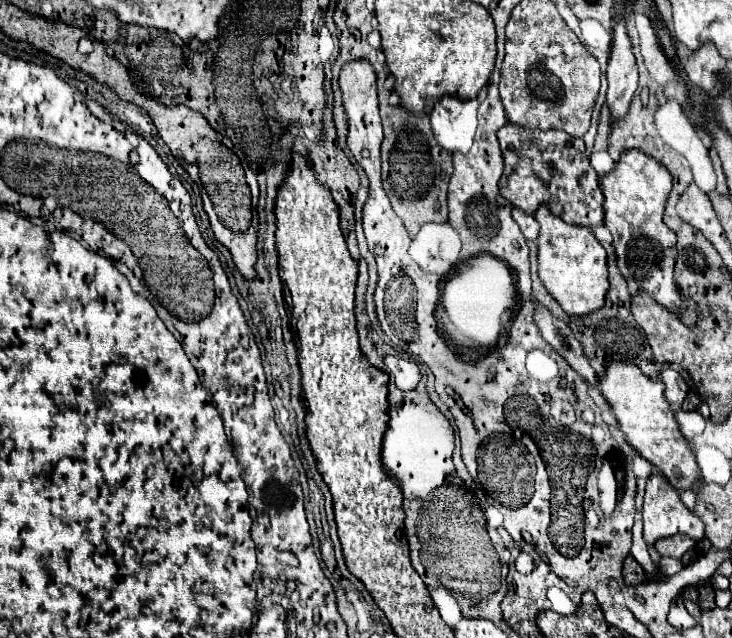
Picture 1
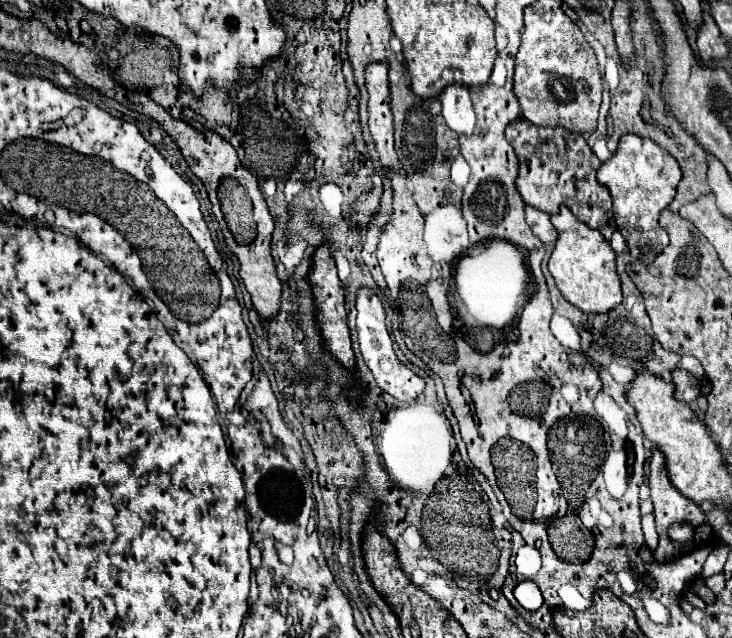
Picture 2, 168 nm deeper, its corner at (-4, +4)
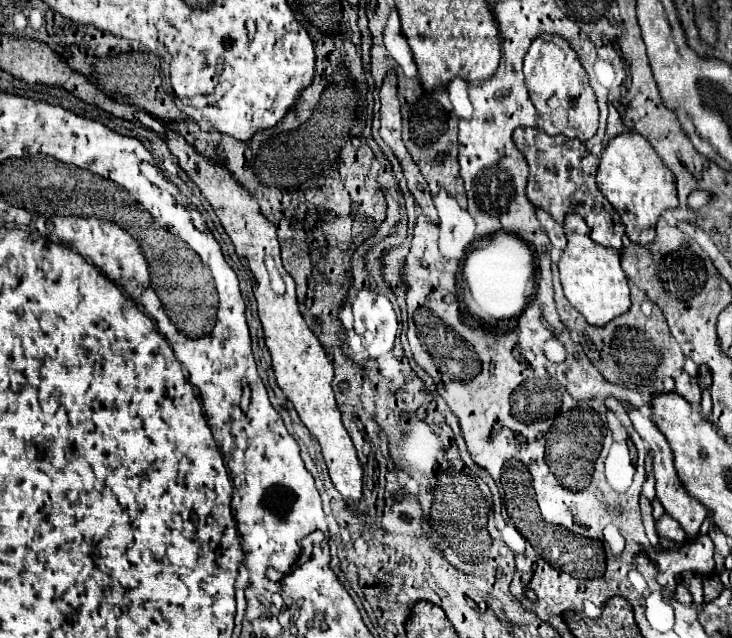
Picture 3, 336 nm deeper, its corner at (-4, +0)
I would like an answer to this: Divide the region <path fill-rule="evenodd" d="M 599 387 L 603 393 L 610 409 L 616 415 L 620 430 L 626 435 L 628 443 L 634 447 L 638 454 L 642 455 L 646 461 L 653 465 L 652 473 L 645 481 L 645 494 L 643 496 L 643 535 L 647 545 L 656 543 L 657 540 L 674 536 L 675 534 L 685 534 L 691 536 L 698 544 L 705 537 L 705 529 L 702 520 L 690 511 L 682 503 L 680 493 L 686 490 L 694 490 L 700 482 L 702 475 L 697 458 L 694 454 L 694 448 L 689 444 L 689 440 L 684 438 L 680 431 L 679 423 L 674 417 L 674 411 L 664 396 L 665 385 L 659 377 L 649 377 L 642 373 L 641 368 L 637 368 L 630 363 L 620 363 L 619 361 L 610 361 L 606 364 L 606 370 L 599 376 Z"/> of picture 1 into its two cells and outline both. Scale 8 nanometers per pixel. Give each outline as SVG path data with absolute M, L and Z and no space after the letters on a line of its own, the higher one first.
M610 361L603 375L599 376L599 387L616 415L620 430L638 454L658 469L679 493L694 490L702 482L700 467L694 448L684 438L674 411L664 396L665 385L661 378L646 376L641 368L630 363Z
M653 467L650 477L645 481L645 494L643 496L643 535L647 545L656 543L657 540L674 536L675 534L685 534L691 536L698 544L705 537L705 529L702 520L690 511L682 503L680 493L668 483L666 477Z

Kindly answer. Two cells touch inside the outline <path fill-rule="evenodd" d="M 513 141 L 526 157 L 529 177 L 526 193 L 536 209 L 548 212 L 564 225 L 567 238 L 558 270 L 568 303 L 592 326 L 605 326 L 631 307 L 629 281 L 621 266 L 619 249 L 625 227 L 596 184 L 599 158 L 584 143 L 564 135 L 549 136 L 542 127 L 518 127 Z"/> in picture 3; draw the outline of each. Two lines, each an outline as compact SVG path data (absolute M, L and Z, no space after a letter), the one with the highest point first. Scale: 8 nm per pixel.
M518 127L513 133L513 141L520 152L524 154L524 157L526 157L529 167L526 193L532 204L535 204L536 209L548 212L548 215L552 216L552 219L558 222L558 224L563 224L565 217L569 214L579 215L591 228L594 242L614 249L623 247L624 224L622 224L618 212L614 210L609 200L604 198L596 184L599 158L593 156L581 140L568 139L564 135L549 136L542 130L542 127Z
M569 214L563 225L567 246L557 265L564 295L588 324L605 326L614 318L628 312L631 307L629 281L621 266L619 249L594 242L591 228L579 215Z

